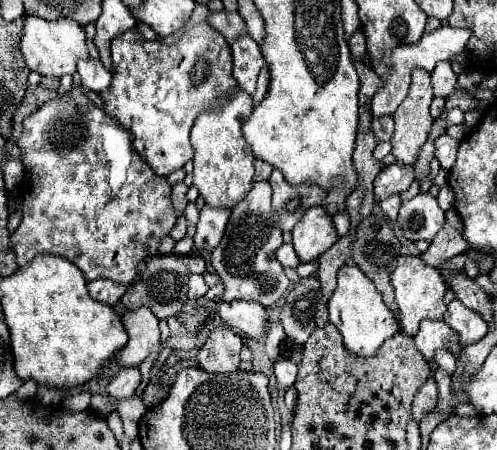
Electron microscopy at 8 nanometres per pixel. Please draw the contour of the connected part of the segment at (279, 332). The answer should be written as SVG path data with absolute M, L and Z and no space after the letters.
M268 320L266 322L266 334L268 334L268 338L266 338L266 352L268 352L270 360L276 362L278 360L278 344L284 338L284 328L282 328L280 320L276 320L276 322Z

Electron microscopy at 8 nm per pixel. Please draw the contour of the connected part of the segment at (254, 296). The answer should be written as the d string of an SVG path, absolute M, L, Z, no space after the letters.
M262 180L262 182L256 182L254 188L250 190L250 194L232 208L224 238L222 238L220 246L212 252L212 266L224 284L222 300L256 300L264 306L276 304L276 300L290 286L290 280L286 278L282 264L276 260L276 250L280 246L282 246L282 230L278 228L278 222L272 218L272 188L270 188L268 180Z

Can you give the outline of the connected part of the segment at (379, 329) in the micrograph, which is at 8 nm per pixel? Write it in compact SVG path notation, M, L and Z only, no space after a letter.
M342 266L338 272L338 286L328 300L330 322L336 324L342 334L344 346L356 356L372 356L386 338L394 336L400 326L394 320L390 308L384 304L382 294L374 288L372 280L358 266Z

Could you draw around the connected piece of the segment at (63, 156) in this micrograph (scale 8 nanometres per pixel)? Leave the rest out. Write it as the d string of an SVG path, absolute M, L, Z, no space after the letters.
M78 88L64 92L58 100L42 104L24 120L24 132L18 140L26 180L32 178L32 190L24 192L24 214L20 226L10 236L18 266L26 266L36 252L56 254L76 264L86 280L108 278L130 288L136 282L138 264L158 252L160 238L170 234L176 214L170 204L172 186L156 176L152 168L134 152L130 134L118 120L98 108Z

